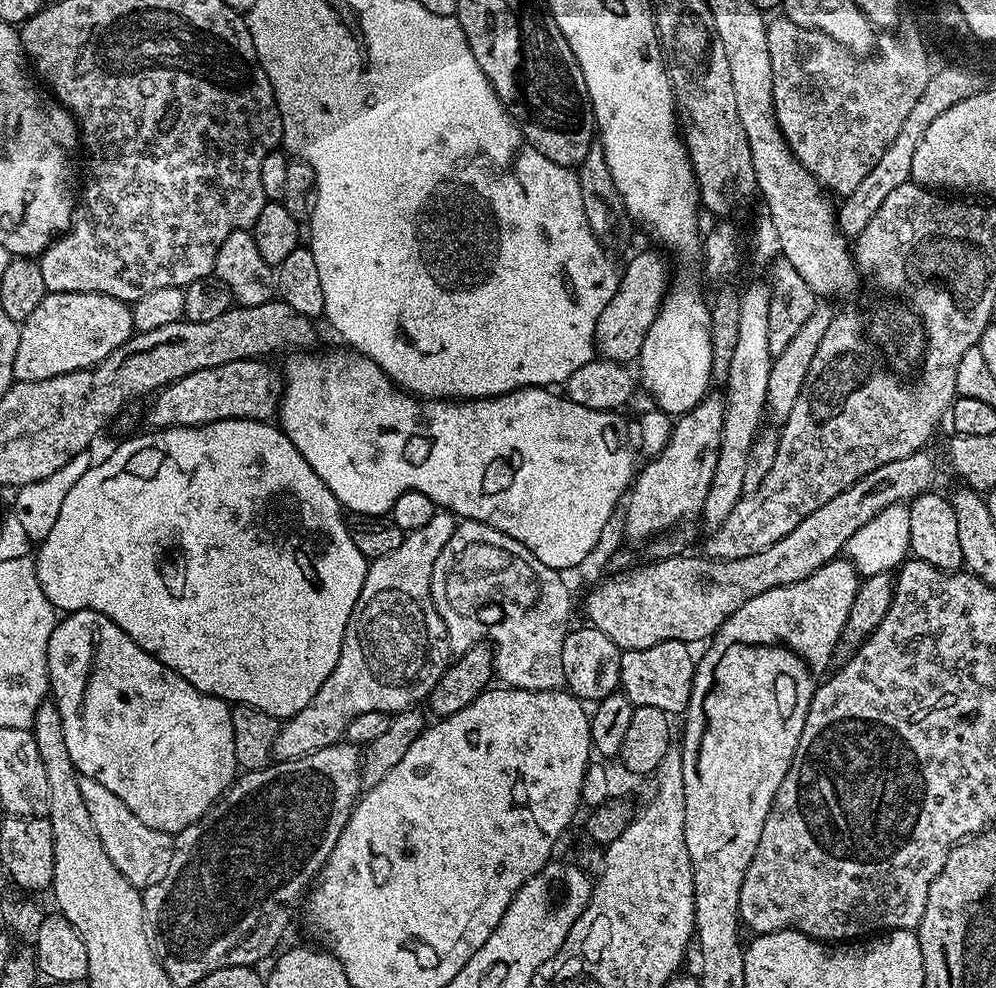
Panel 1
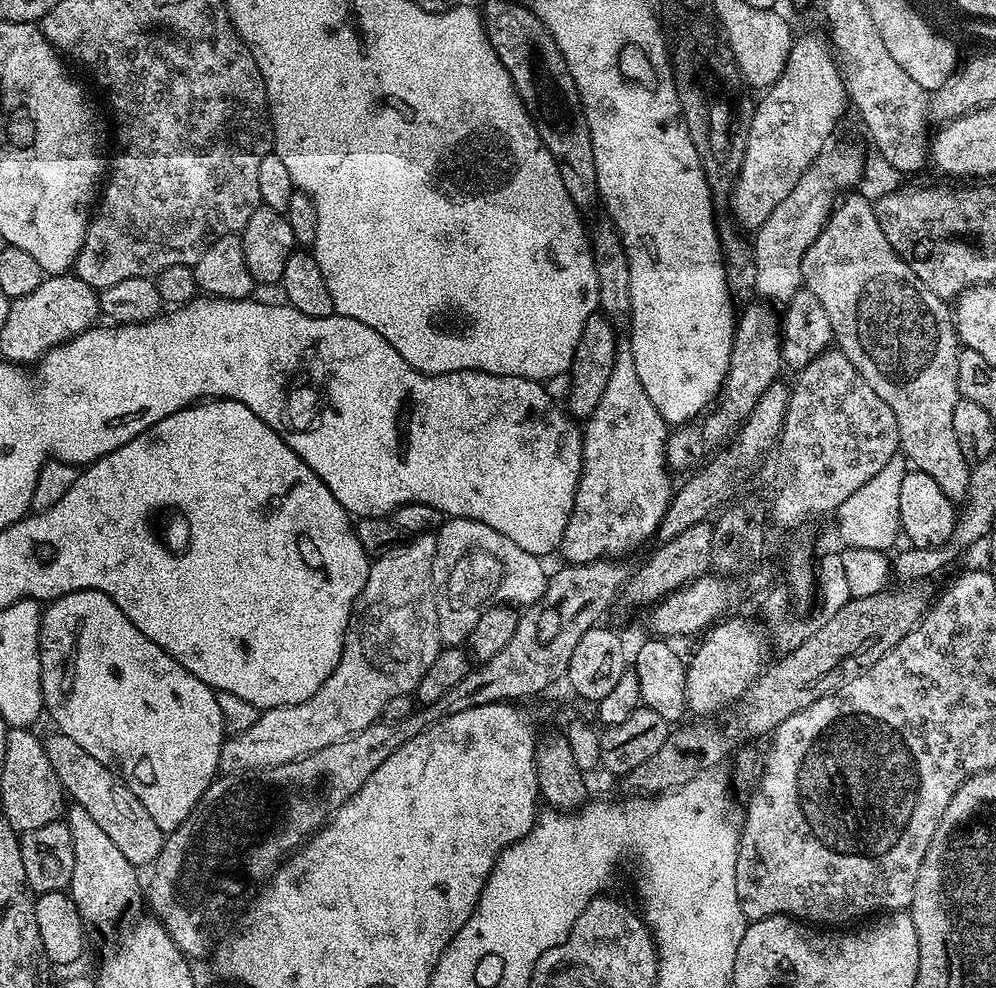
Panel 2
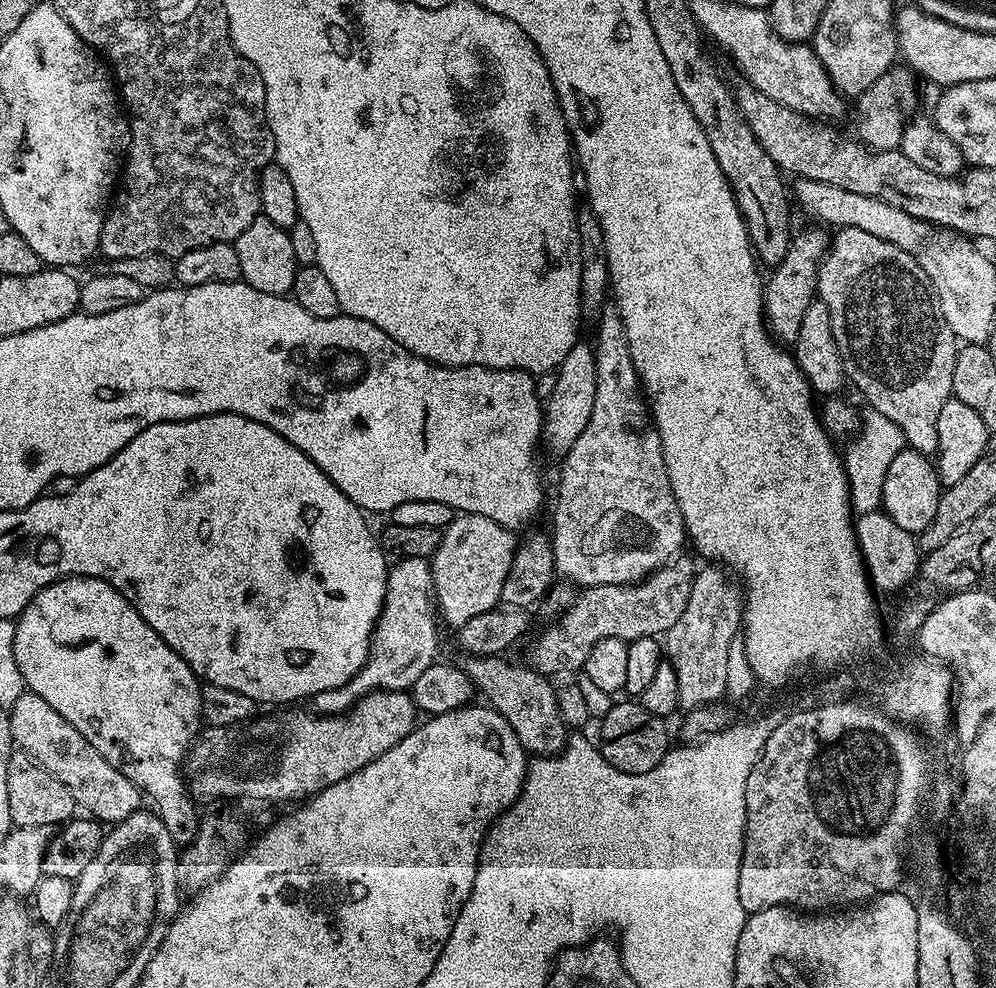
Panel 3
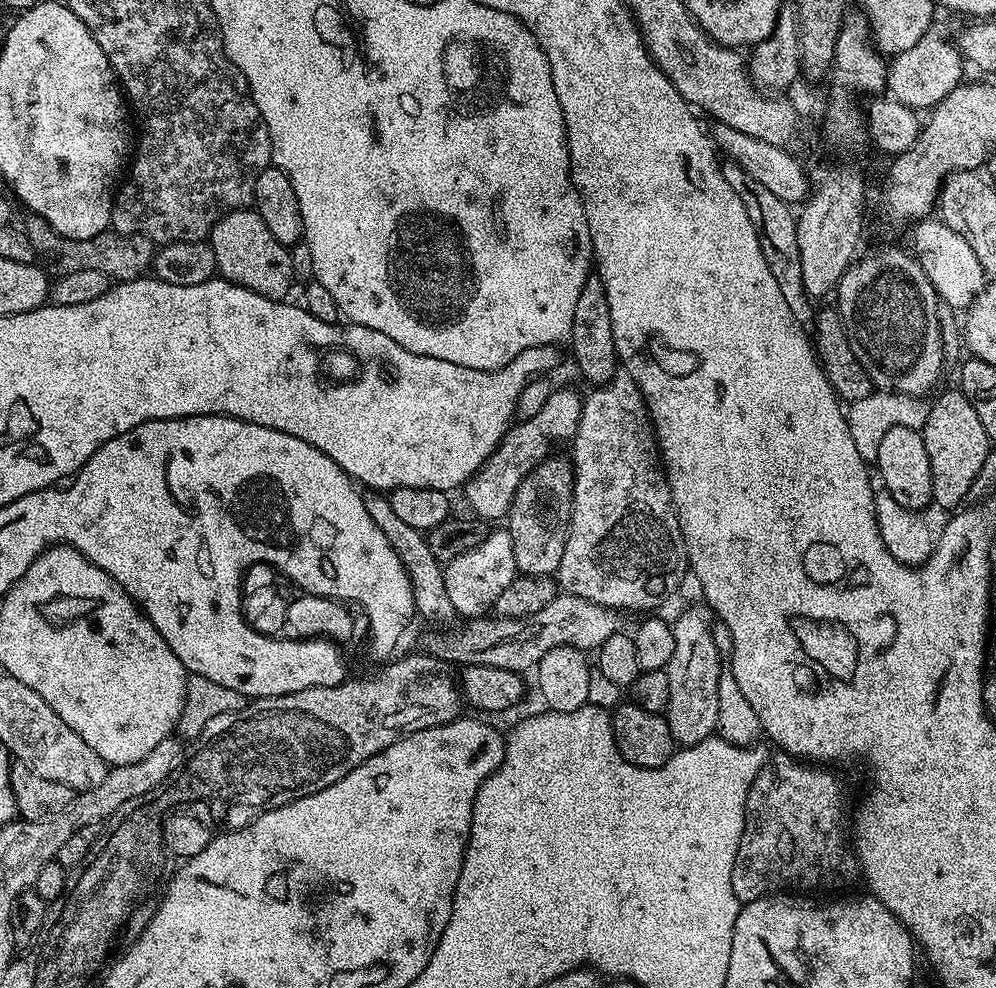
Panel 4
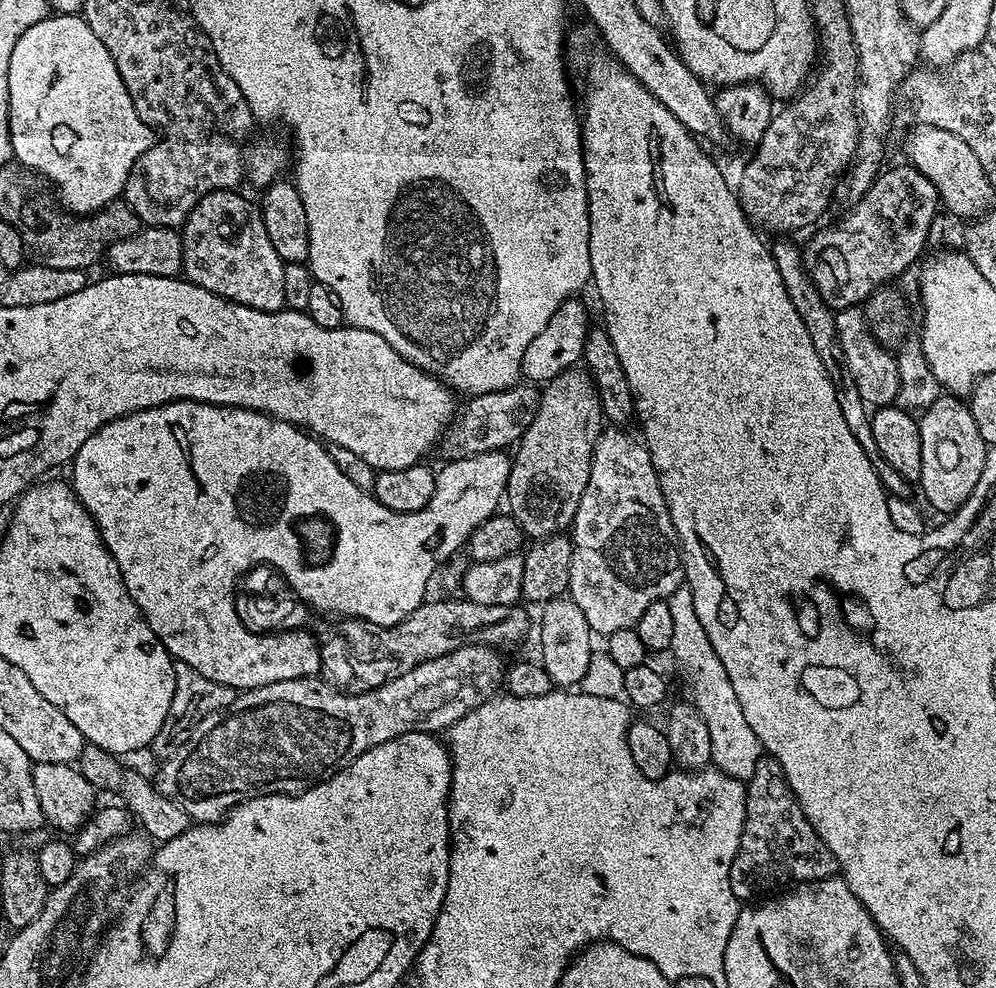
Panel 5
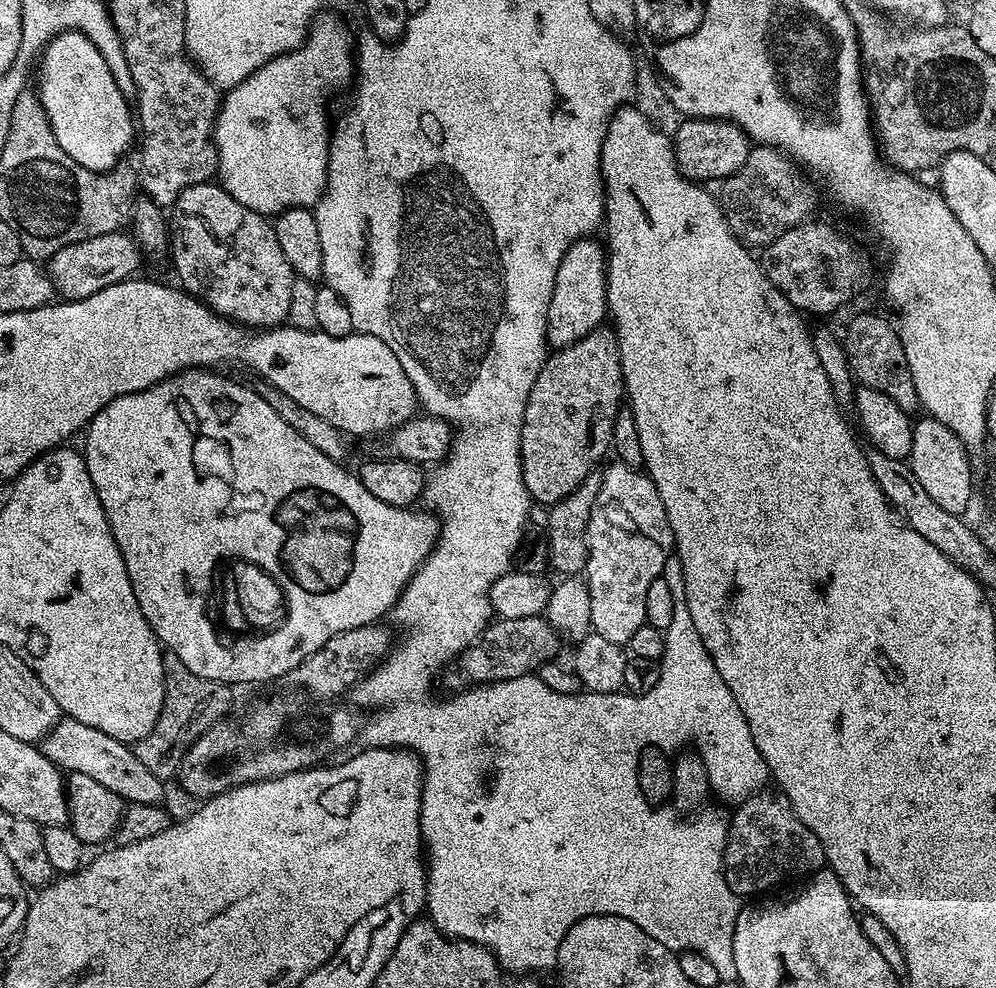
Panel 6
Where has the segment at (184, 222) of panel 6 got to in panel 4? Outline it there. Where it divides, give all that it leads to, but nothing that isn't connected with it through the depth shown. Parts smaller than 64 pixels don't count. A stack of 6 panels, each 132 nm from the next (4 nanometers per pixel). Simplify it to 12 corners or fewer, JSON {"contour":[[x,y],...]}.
{"contour":[[251,207],[212,228],[217,273],[262,298],[294,285],[292,253]]}

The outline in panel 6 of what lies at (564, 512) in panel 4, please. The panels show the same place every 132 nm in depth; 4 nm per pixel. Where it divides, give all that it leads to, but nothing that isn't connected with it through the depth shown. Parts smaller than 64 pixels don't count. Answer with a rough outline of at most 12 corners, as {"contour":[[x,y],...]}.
{"contour":[[611,327],[549,355],[522,476],[557,504],[609,455],[625,396]]}

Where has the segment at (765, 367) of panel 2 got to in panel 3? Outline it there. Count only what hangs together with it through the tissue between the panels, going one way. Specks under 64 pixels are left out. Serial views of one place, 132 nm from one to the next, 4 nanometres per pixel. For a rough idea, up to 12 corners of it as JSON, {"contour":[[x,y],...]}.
{"contour":[[823,227],[793,239],[763,281],[764,319],[791,345],[817,299],[830,243]]}

